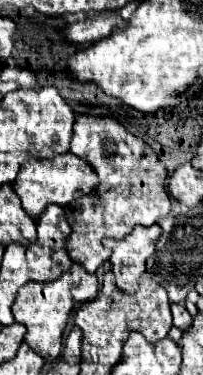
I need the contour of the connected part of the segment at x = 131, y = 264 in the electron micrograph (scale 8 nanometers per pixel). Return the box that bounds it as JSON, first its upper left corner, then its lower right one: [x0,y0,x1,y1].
[103,225,163,283]

